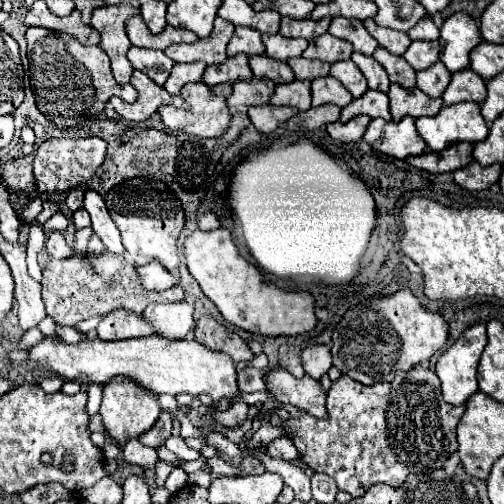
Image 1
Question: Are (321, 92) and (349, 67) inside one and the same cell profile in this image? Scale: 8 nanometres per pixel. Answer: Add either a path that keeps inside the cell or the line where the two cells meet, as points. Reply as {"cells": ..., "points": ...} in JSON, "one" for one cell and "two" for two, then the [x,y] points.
{"cells":"two","points":[[330,75],[339,80],[355,99]]}

